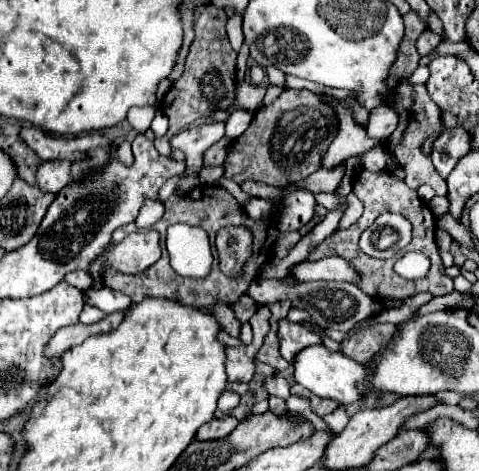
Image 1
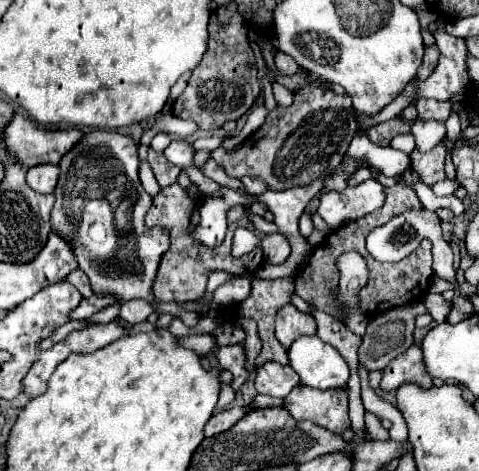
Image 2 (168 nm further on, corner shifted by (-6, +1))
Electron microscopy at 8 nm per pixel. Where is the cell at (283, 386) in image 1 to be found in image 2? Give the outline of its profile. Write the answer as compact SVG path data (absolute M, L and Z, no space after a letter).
M265 362L257 366L255 372L255 390L259 394L285 398L299 384L297 372L291 366L283 366L277 362Z

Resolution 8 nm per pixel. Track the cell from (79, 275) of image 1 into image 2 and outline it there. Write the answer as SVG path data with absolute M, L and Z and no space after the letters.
M75 270L75 272L71 272L69 276L67 276L67 282L69 284L73 284L85 298L89 298L93 292L91 292L91 286L89 286L89 280L87 280L87 276L83 276L83 272L79 272L79 270Z

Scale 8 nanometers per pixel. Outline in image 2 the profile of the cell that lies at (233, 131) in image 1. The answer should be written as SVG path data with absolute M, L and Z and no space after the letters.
M201 136L199 140L191 142L191 146L195 150L215 150L221 146L221 142L223 142L223 138L219 138L219 136Z

